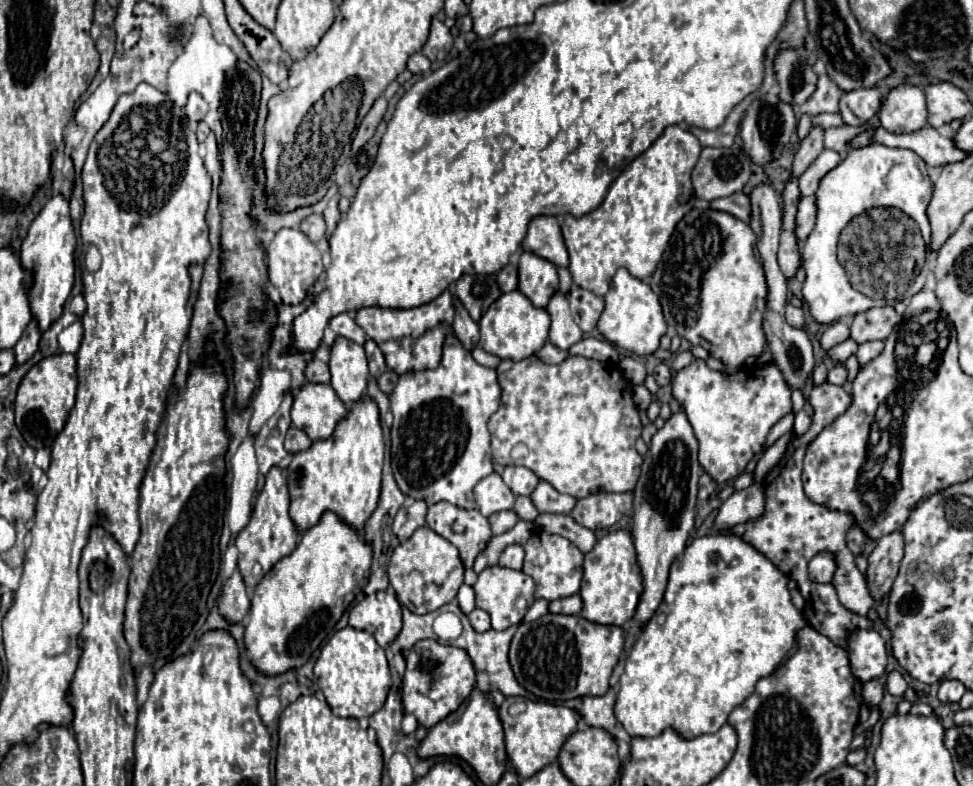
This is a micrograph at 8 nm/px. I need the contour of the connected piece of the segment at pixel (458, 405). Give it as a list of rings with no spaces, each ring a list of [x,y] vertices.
[[[449,334],[439,368],[399,376],[389,402],[395,418],[391,426],[391,468],[399,490],[415,500],[425,500],[427,506],[445,500],[465,510],[477,508],[473,488],[493,472],[487,422],[501,402],[497,372],[477,364],[471,352]]]

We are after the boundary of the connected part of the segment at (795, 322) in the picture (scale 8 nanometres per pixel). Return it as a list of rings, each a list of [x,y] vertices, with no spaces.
[[[787,304],[785,308],[785,318],[791,326],[795,328],[803,328],[803,310],[801,308],[795,308],[793,304]]]

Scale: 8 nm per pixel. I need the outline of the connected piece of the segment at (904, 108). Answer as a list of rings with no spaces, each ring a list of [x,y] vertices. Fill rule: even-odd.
[[[897,86],[879,114],[881,126],[891,134],[911,134],[927,124],[925,94],[915,86]]]

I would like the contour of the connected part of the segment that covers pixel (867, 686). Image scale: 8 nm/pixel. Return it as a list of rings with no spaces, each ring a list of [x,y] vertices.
[[[869,680],[869,682],[863,684],[863,694],[861,696],[863,696],[863,702],[867,706],[877,706],[881,702],[883,694],[885,694],[885,688],[879,680]]]

